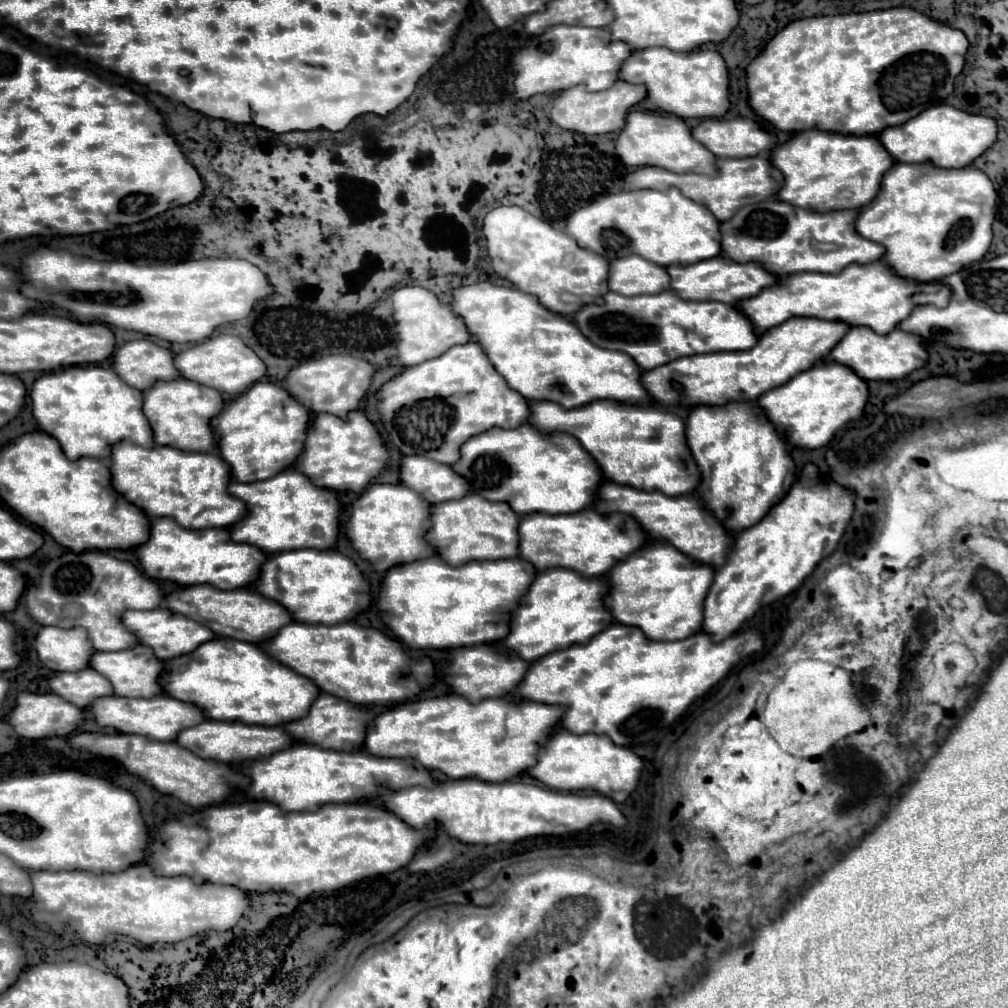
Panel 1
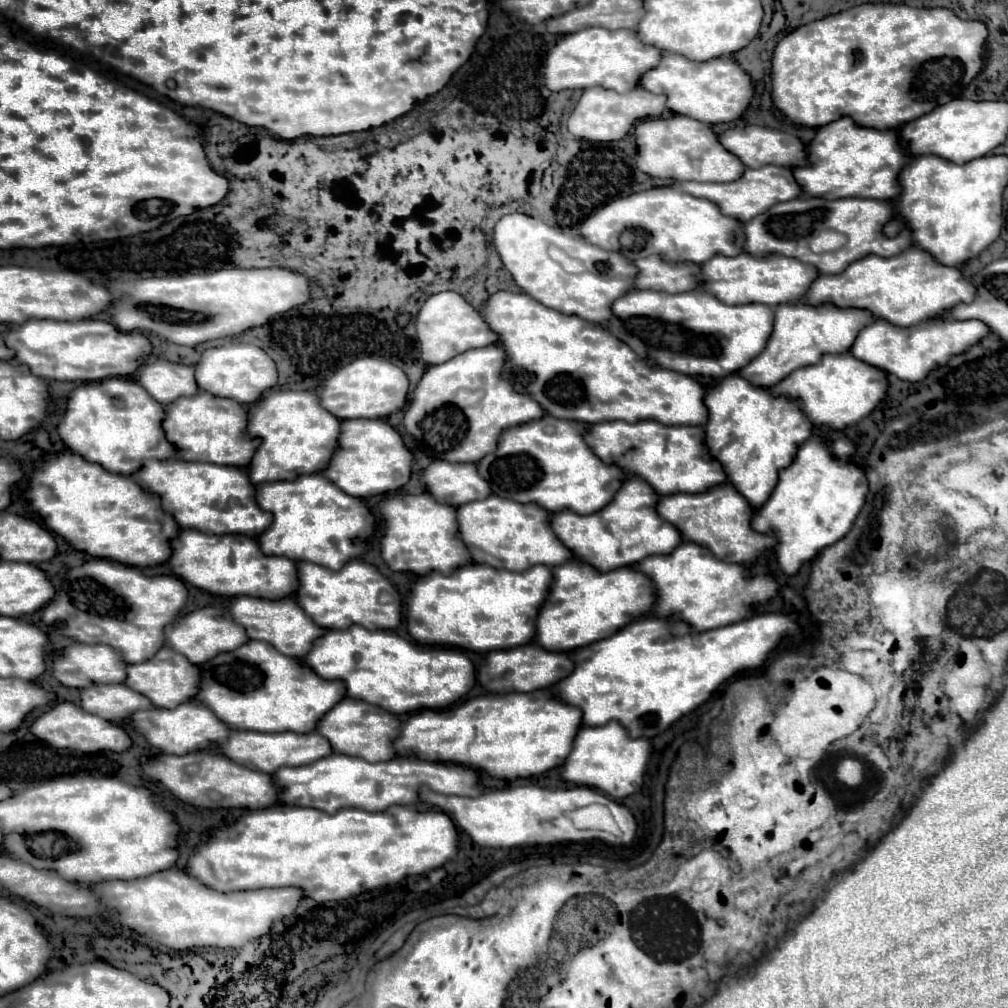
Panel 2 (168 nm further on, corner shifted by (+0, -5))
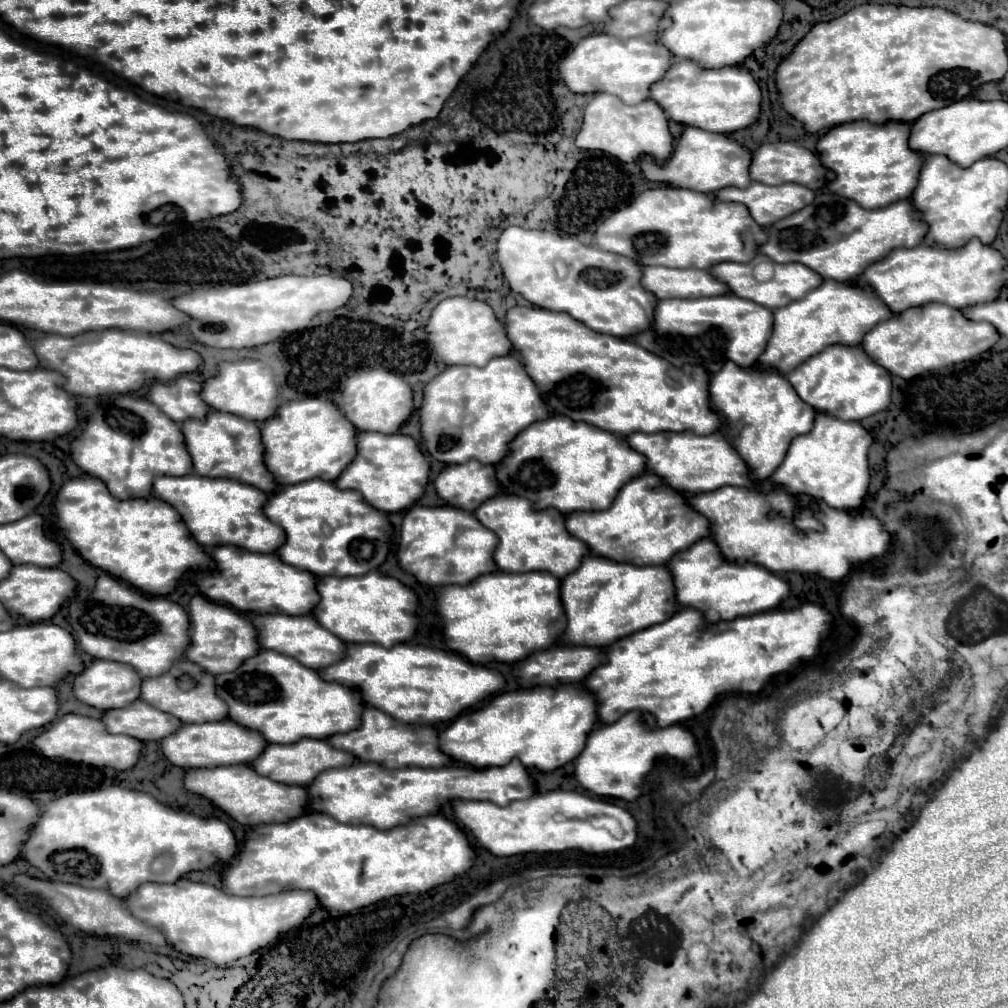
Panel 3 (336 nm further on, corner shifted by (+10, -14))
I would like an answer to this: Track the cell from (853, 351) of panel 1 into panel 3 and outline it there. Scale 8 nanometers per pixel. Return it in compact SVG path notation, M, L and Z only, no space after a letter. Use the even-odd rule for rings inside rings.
M928 302L924 306L908 308L900 314L894 314L890 320L874 326L862 340L862 348L890 374L902 376L906 380L916 378L928 370L938 370L954 366L966 360L988 352L992 344L1000 340L1000 334L988 322L972 322L964 318L962 310L956 310L948 304Z

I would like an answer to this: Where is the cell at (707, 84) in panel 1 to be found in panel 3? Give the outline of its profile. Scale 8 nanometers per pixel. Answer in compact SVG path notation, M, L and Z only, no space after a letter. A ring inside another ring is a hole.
M676 60L668 74L650 88L650 98L656 100L670 120L684 126L696 126L708 132L730 134L752 126L760 116L762 90L752 74L742 66L718 70L700 68L694 60Z

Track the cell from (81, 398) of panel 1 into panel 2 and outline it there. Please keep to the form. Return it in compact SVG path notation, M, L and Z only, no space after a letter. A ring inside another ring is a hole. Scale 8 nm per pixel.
M108 377L102 381L88 381L72 389L64 417L58 423L58 435L70 451L82 455L86 461L98 463L106 467L106 471L130 475L138 471L140 463L146 459L174 457L174 447L166 441L160 427L162 417L162 405L134 379Z

